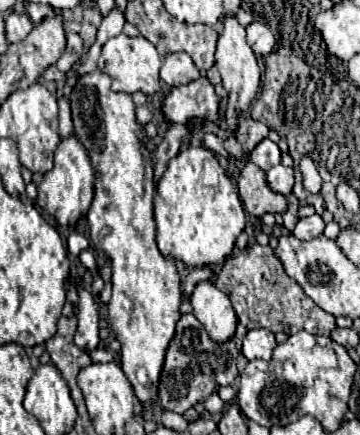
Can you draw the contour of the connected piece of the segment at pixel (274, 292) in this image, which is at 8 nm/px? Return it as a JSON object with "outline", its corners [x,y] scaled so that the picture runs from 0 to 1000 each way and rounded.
{"outline":[[[703,561],[697,570],[681,570],[658,579],[653,589],[631,593],[614,630],[603,634],[597,653],[631,676],[647,680],[642,699],[653,708],[653,722],[664,731],[664,745],[686,759],[711,754],[747,754],[753,763],[792,763],[819,768],[842,759],[847,736],[858,731],[858,763],[914,772],[931,754],[931,731],[892,713],[842,667],[836,657],[797,634],[781,598],[764,589],[764,579],[747,570],[725,570],[719,561]]]}

